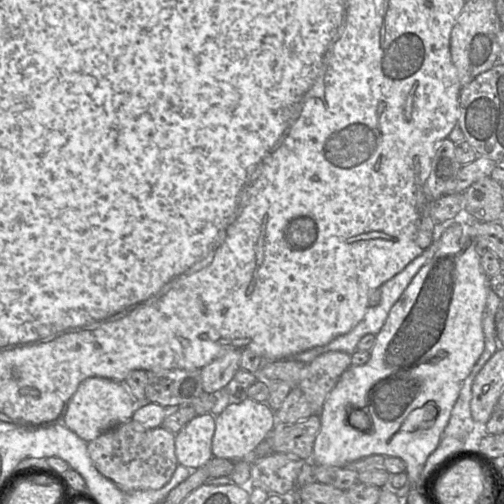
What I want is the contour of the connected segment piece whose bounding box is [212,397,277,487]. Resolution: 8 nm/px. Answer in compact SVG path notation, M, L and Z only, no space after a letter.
M248 397L233 400L215 417L215 432L212 439L213 457L235 462L234 470L229 475L233 483L249 487L252 452L269 436L276 425L275 412L269 405Z

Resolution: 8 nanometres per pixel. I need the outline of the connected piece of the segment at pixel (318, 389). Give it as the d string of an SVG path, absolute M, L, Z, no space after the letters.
M332 351L324 353L308 365L308 373L298 383L298 387L307 396L313 411L319 414L323 404L337 384L341 375L351 366L352 355Z

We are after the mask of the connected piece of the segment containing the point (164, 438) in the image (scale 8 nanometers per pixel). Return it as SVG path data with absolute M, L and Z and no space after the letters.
M133 420L102 433L88 442L87 447L96 469L124 492L160 489L169 482L179 465L173 432L163 426L144 428Z

